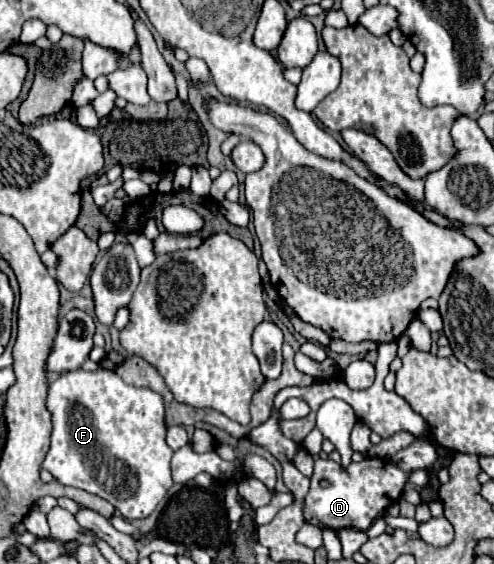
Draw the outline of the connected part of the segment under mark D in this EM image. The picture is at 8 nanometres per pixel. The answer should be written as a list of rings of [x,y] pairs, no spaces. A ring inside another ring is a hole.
[[[318,458],[312,474],[310,492],[304,498],[304,520],[318,528],[368,530],[370,524],[380,516],[380,512],[384,512],[390,504],[394,504],[400,498],[406,480],[408,480],[408,472],[400,470],[388,460],[364,458],[358,464],[352,462],[348,468],[342,468],[332,460]],[[322,478],[330,480],[328,488],[320,486]]]

